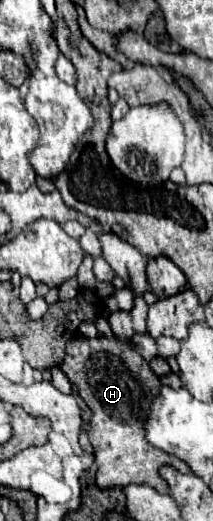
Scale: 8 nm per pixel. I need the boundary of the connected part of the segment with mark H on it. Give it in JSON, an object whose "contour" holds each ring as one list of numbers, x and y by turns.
{"contour":[[108,337,70,339,66,345,62,371,70,383,76,383,78,395,92,409,88,439,94,447,94,461,98,465,98,487,126,487,130,483,138,483,150,485,158,493,168,493,168,485,158,475,158,469,162,465,172,465,182,473,190,471,184,461,152,447,144,437,144,421,162,383,150,371,148,363,140,357,134,345]]}

